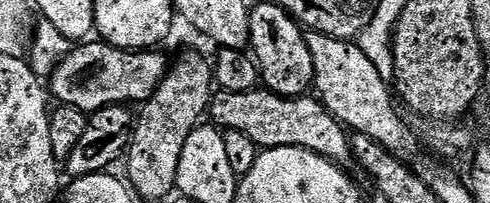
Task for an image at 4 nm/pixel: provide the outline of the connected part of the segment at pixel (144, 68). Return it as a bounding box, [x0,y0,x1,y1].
[48,42,168,114]

